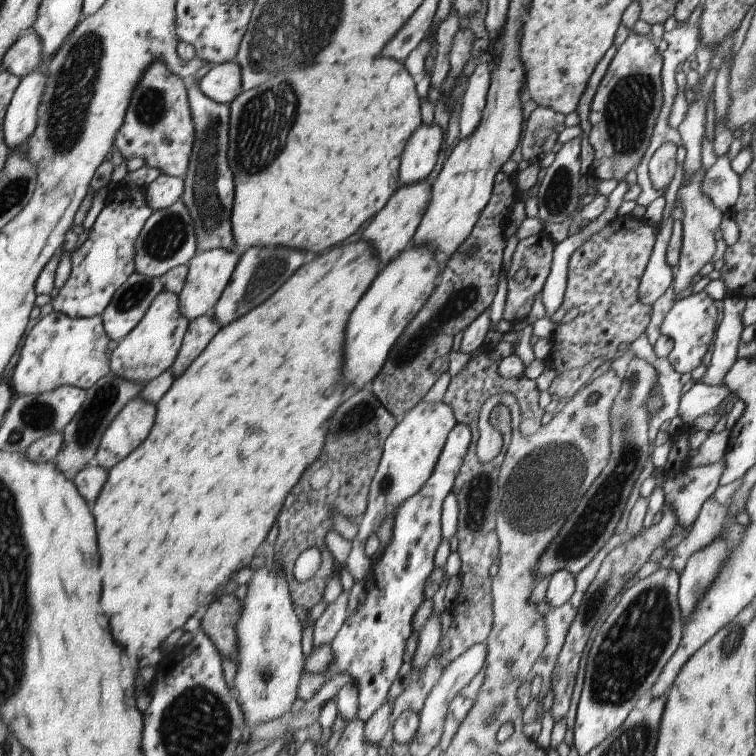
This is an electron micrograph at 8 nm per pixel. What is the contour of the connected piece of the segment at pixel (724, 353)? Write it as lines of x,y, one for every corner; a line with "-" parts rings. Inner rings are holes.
726,296
720,303
722,304
721,320
715,328
711,361
709,366
706,366
705,374
696,380
708,386
721,386
723,376
737,360
737,348
741,343
740,337
744,328
741,324
741,314
745,310
746,298

